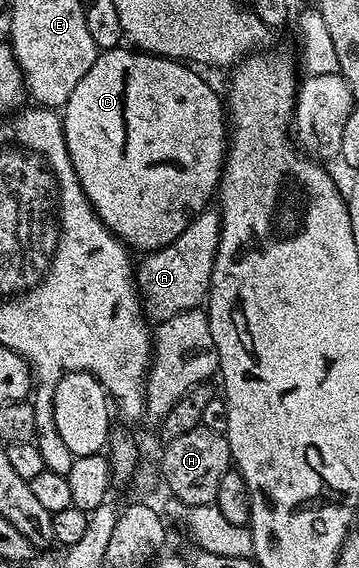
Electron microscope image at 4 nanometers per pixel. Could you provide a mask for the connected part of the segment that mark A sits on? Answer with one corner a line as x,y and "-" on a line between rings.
209,207
192,218
186,231
182,231
174,243
149,252
141,265
139,262
134,281
142,298
143,312
153,322
165,321
182,311
199,309
205,304
219,242
220,215
215,208

